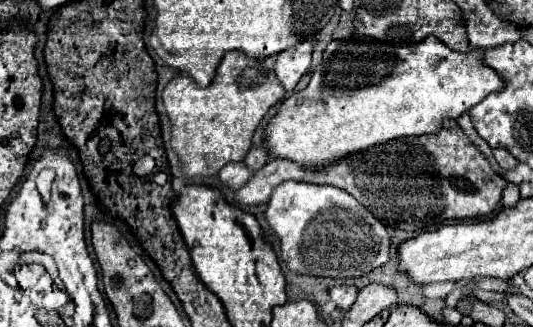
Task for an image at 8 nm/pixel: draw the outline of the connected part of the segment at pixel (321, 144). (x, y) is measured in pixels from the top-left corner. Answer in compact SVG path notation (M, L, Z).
M358 35L334 39L314 69L308 87L292 93L278 105L278 113L264 129L264 149L272 159L290 159L300 167L320 171L372 145L410 135L436 133L442 129L444 119L458 119L488 93L504 87L506 79L484 63L484 55L486 49L458 53L432 35L414 45L390 45Z

